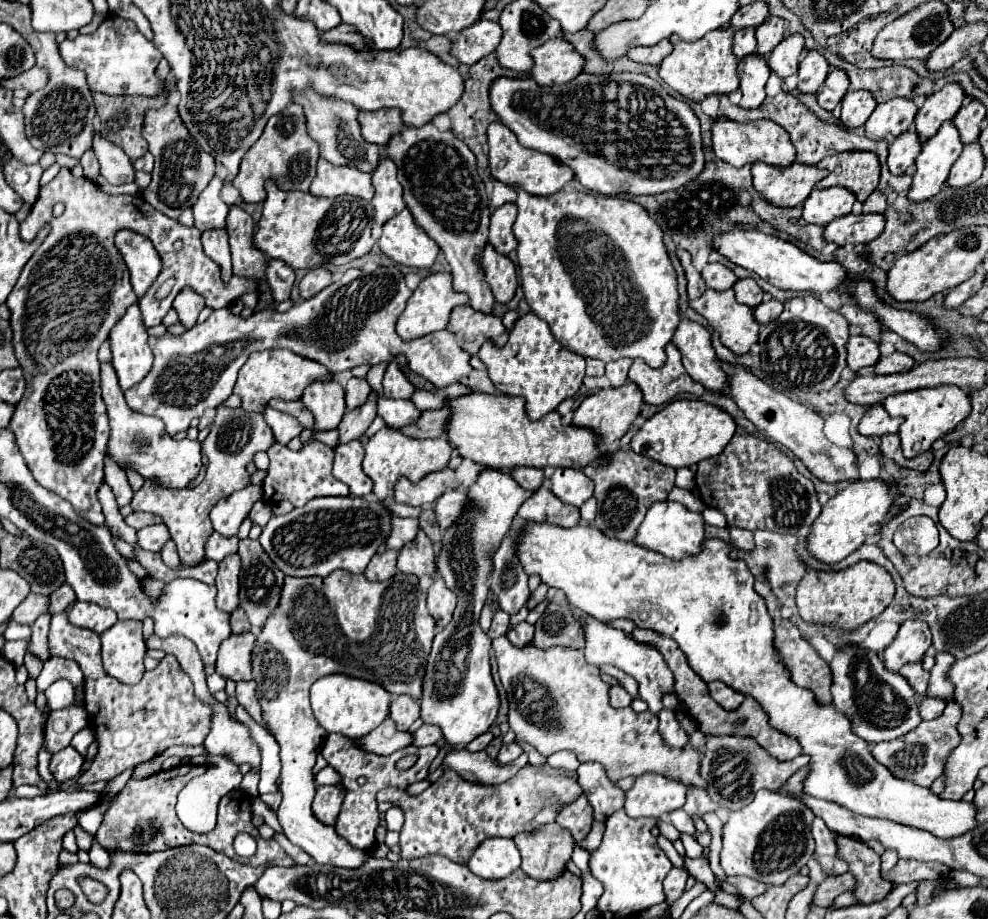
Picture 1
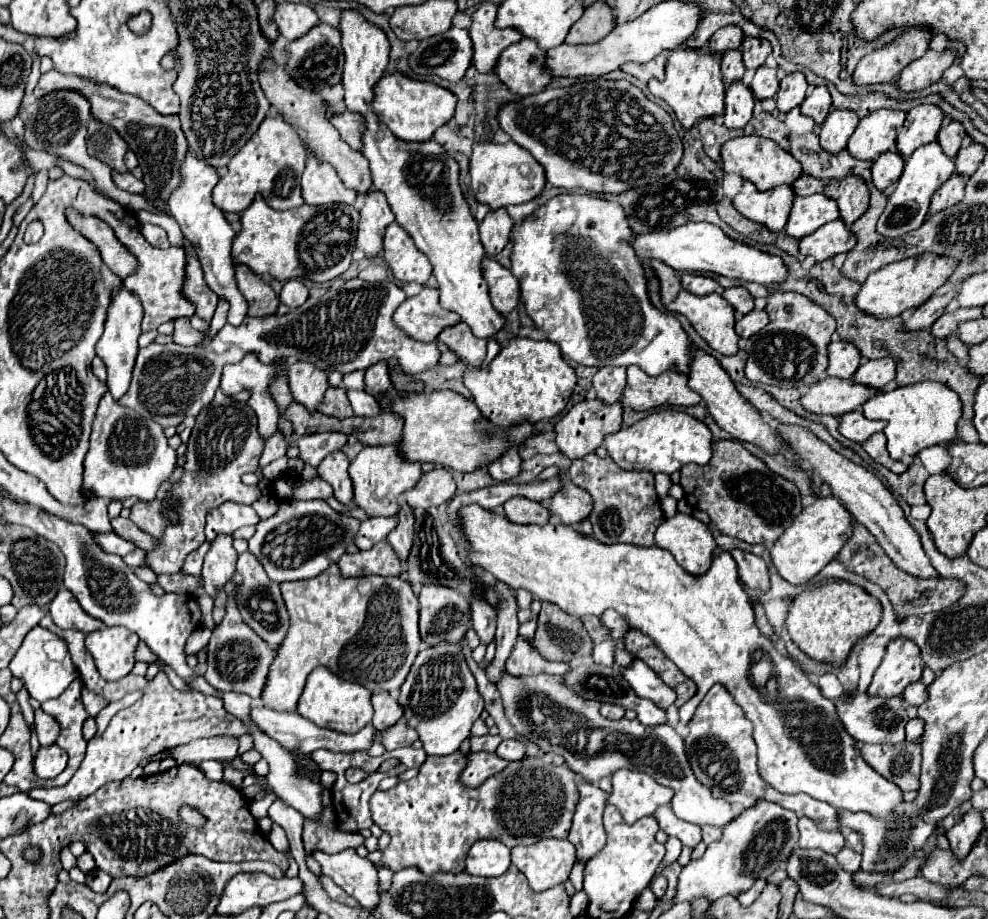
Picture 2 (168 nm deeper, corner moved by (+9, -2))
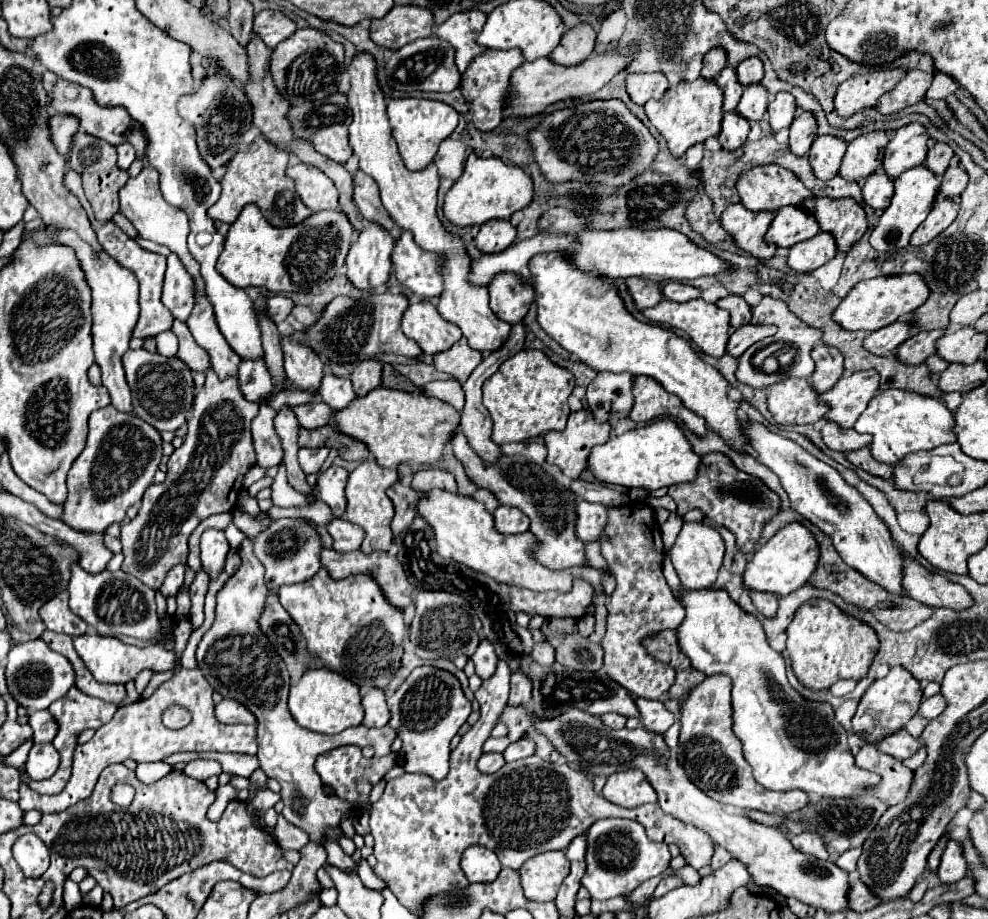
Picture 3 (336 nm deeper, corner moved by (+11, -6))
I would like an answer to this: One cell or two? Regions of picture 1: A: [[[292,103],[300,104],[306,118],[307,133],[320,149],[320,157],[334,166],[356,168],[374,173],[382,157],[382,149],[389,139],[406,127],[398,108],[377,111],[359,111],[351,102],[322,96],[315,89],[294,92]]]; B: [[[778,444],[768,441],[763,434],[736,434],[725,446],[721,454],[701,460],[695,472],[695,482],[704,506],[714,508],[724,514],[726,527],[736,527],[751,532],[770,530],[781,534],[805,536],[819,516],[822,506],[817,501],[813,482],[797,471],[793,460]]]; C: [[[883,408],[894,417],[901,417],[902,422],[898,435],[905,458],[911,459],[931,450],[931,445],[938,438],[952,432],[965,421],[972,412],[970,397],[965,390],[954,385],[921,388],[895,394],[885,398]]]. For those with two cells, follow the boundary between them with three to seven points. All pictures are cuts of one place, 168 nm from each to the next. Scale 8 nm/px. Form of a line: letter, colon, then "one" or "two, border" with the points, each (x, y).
A: two, border (359, 111), (357, 113), (357, 120), (360, 135), (366, 141), (382, 148)
B: one
C: one

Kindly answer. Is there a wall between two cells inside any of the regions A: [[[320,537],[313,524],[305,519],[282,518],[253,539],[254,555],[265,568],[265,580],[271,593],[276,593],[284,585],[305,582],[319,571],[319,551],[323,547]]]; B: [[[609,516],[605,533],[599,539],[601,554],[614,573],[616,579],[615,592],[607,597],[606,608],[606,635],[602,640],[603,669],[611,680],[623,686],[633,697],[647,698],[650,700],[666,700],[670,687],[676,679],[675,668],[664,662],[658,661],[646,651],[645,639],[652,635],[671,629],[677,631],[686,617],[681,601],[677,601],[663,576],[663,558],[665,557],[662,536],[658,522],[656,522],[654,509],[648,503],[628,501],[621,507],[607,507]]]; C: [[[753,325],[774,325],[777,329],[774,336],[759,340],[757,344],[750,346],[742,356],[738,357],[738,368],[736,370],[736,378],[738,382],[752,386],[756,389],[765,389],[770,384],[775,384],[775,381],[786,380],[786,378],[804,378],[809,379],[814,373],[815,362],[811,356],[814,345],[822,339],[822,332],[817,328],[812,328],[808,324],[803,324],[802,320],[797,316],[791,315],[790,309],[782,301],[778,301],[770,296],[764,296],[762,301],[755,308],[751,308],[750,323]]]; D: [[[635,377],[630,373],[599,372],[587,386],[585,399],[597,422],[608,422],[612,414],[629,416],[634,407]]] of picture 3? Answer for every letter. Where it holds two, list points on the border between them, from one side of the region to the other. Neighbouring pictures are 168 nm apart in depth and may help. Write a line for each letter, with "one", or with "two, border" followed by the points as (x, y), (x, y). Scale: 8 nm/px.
A: one
B: one
C: one
D: one

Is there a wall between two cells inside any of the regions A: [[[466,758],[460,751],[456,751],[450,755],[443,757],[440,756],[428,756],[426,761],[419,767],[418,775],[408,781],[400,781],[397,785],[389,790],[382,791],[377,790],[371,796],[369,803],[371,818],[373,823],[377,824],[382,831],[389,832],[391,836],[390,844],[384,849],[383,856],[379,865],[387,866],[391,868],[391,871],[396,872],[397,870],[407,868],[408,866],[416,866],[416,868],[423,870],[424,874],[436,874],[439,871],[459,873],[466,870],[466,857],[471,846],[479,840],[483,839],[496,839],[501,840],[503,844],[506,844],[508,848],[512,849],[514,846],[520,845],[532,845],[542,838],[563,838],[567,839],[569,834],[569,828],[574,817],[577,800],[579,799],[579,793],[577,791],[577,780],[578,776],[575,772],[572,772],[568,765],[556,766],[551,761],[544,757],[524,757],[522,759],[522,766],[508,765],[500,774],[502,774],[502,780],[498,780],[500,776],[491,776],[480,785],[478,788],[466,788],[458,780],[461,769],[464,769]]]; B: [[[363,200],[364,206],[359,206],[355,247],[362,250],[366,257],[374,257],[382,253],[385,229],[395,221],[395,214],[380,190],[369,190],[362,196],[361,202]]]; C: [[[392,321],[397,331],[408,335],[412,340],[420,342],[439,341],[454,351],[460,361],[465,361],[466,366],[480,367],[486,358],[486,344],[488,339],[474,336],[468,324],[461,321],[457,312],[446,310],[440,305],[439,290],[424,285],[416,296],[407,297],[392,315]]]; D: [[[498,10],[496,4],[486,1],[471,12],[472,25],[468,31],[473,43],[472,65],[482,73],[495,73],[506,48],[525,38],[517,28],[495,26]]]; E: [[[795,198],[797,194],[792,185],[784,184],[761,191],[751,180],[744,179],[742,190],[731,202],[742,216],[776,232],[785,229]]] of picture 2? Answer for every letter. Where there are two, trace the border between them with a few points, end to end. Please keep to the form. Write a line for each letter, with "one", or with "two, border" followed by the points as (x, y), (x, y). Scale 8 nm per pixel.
A: one
B: one
C: two, border (461, 321), (448, 325), (436, 337), (437, 340)
D: one
E: one

